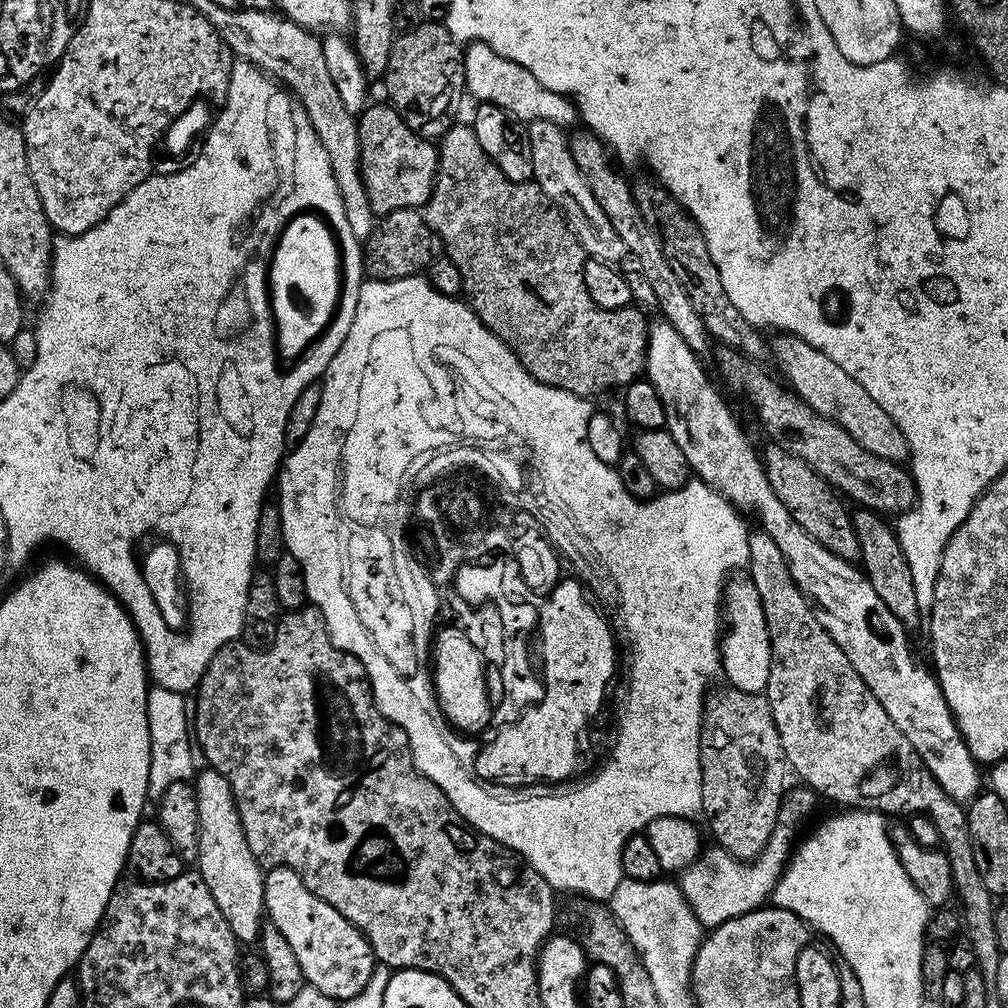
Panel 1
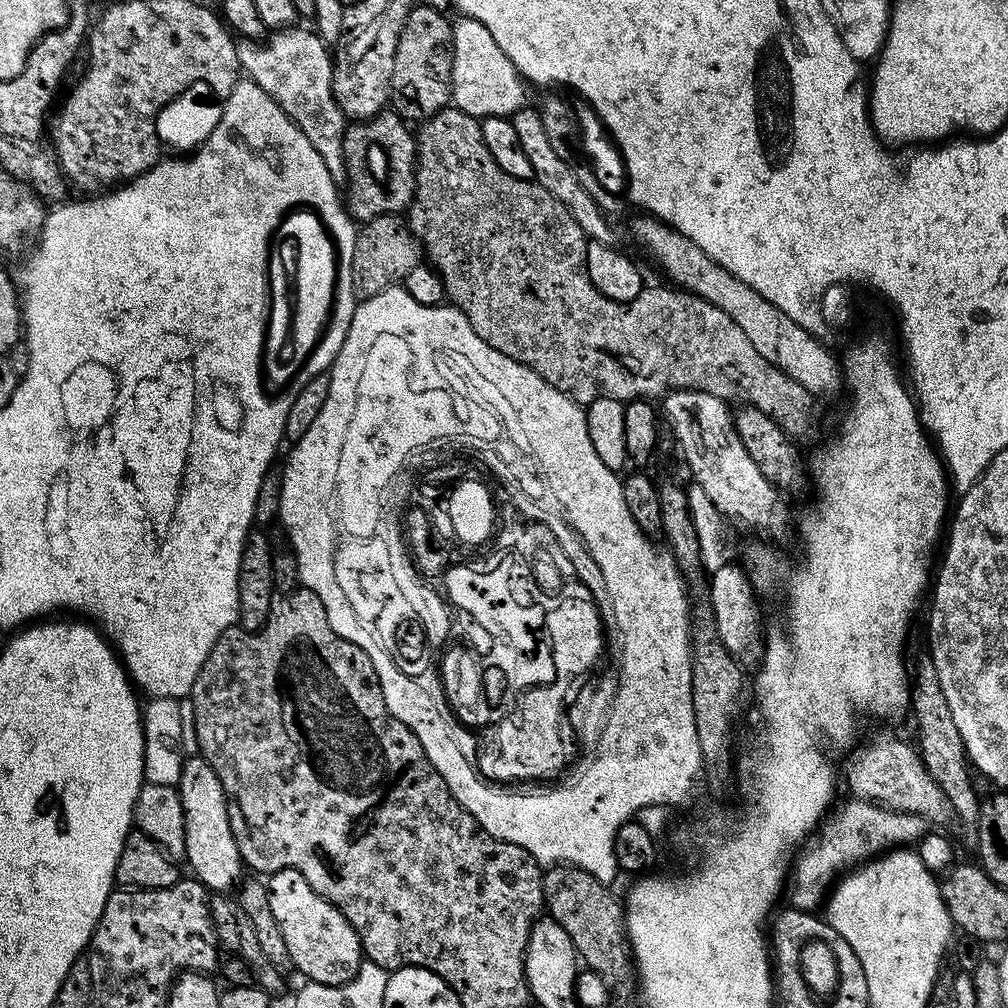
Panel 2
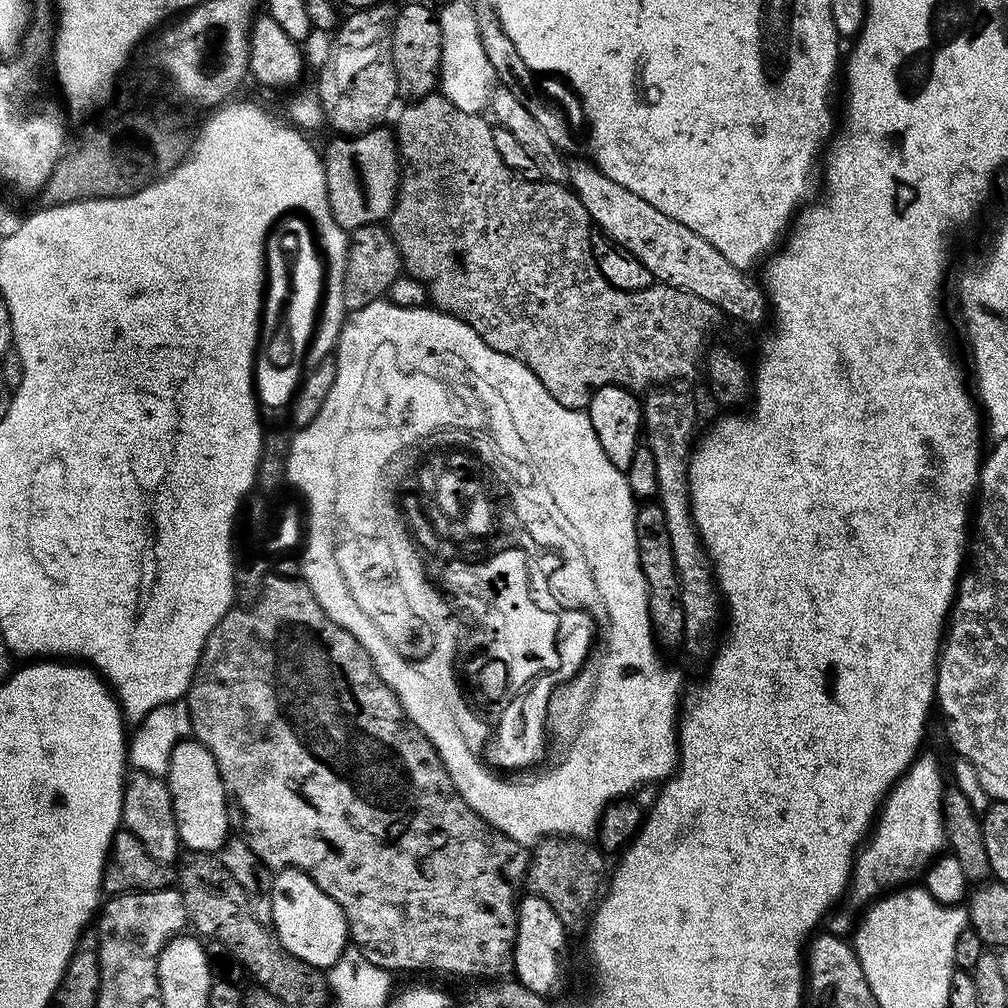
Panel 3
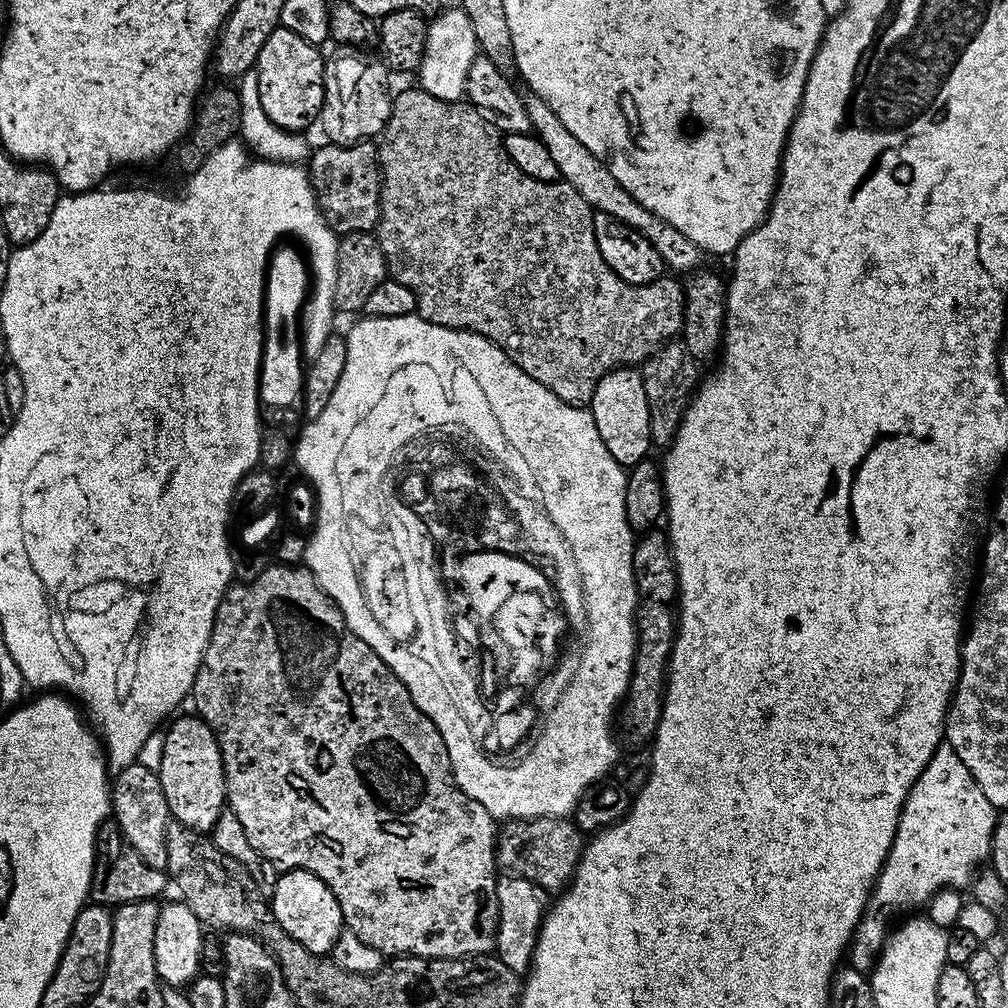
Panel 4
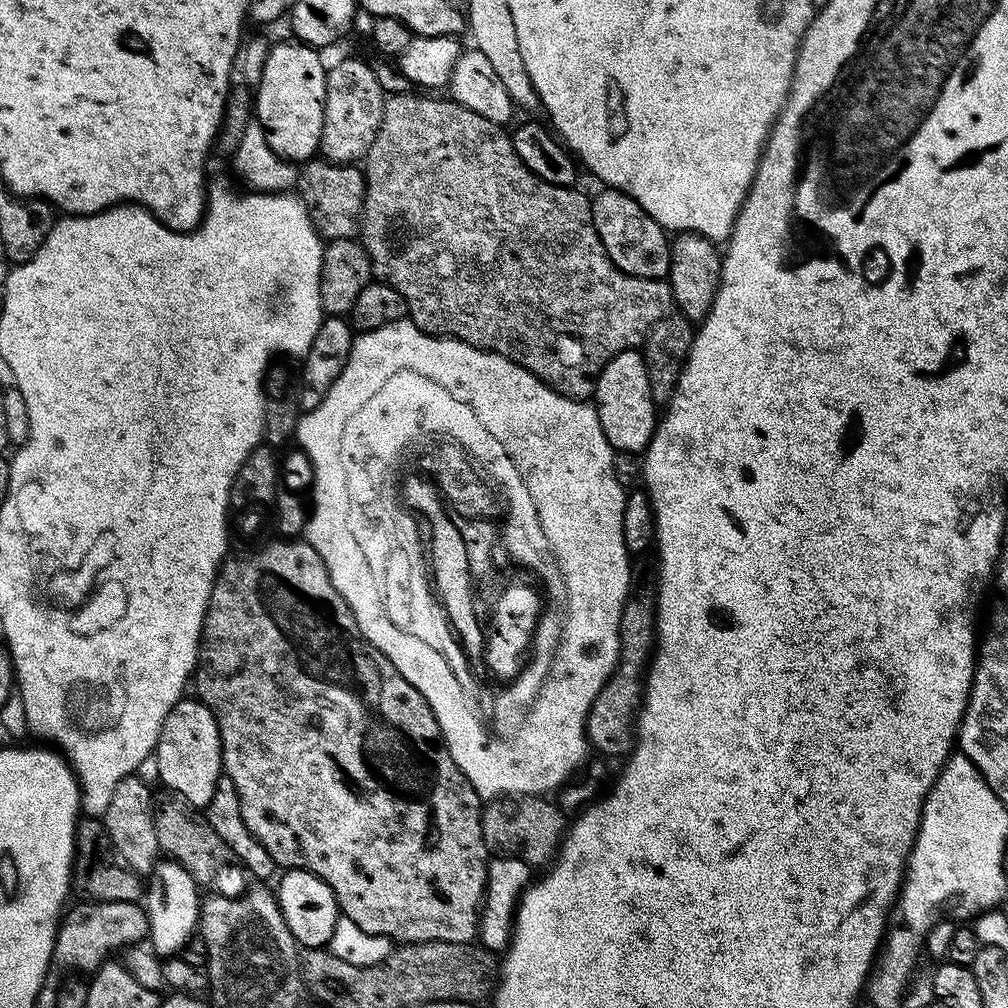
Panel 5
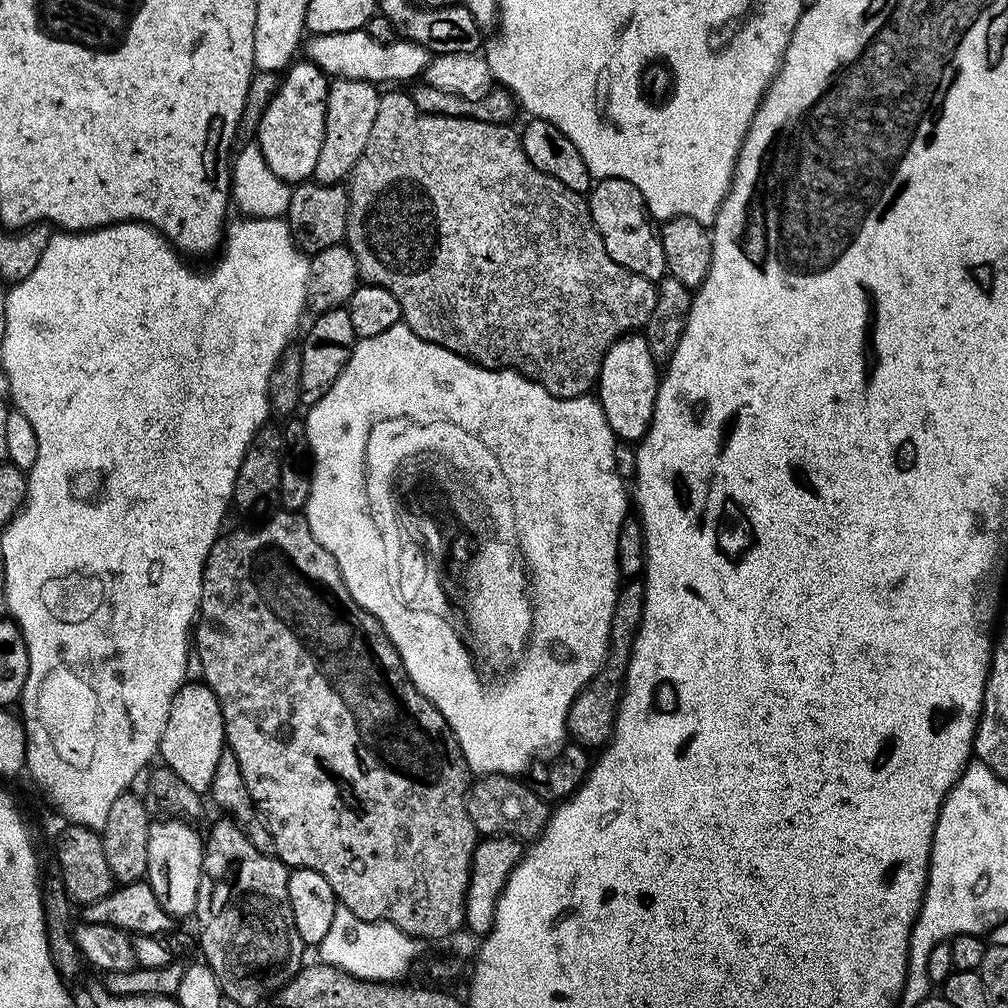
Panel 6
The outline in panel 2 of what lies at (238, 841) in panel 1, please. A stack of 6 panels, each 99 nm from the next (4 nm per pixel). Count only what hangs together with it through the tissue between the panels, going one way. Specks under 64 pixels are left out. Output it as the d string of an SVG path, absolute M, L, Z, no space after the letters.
M199 754L189 755L182 766L178 787L186 818L186 864L192 867L191 875L213 893L231 893L228 891L241 883L242 861L238 842L230 830L228 799L218 774L214 774L214 766Z

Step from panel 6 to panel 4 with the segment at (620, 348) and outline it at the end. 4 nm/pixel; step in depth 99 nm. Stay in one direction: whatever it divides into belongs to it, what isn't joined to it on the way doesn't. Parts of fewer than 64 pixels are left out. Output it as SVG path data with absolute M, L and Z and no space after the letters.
M621 366L607 372L594 390L590 411L594 426L598 426L598 435L606 450L610 450L610 458L614 458L614 462L631 466L645 459L651 453L648 451L653 451L650 402L646 402L646 386L635 367Z

